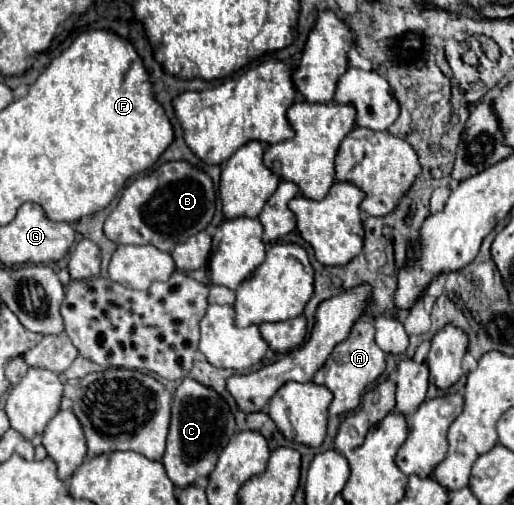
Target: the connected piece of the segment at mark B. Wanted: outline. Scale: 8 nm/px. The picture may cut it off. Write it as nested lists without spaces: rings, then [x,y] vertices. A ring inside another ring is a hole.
[[[170,161],[134,179],[104,223],[104,235],[116,245],[154,245],[170,253],[178,243],[206,229],[216,211],[212,179],[186,161]]]

